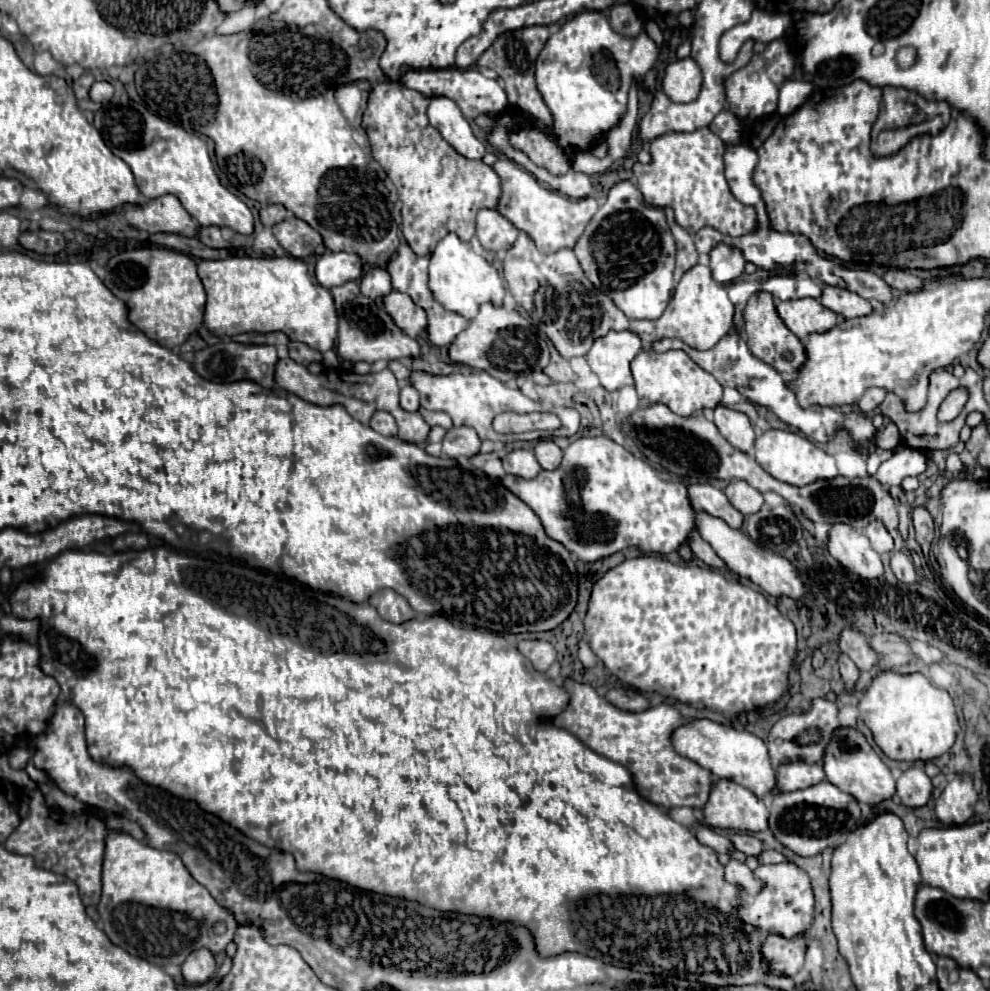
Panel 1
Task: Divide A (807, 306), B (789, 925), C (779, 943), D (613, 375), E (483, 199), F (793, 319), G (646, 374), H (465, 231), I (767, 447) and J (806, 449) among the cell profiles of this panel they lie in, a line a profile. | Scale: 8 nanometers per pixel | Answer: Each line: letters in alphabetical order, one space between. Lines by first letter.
A F
B
C
D
E H
G
I J

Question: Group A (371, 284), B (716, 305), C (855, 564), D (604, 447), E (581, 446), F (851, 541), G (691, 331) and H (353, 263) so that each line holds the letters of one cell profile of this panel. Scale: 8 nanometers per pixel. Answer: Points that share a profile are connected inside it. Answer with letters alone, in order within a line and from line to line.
A
B G
C F
D E
H

